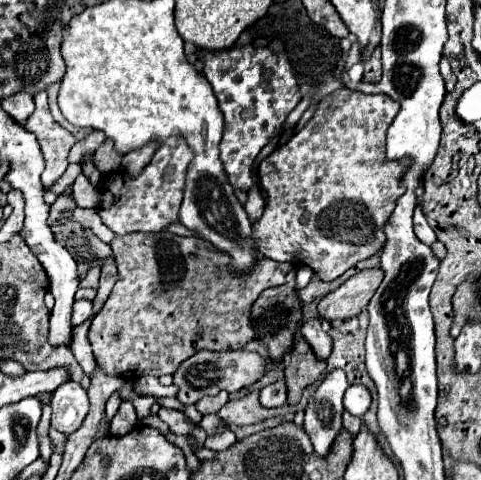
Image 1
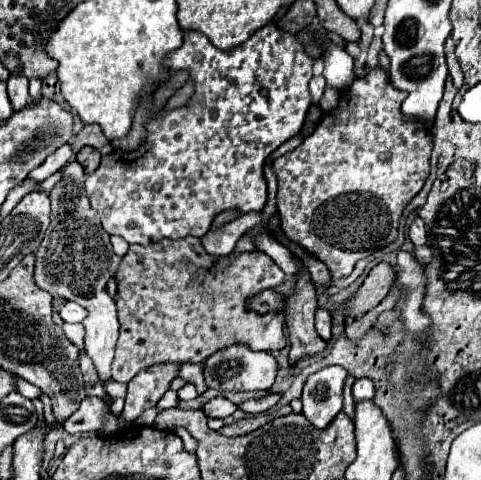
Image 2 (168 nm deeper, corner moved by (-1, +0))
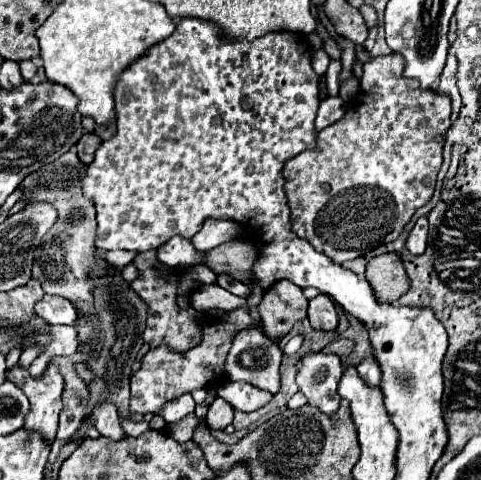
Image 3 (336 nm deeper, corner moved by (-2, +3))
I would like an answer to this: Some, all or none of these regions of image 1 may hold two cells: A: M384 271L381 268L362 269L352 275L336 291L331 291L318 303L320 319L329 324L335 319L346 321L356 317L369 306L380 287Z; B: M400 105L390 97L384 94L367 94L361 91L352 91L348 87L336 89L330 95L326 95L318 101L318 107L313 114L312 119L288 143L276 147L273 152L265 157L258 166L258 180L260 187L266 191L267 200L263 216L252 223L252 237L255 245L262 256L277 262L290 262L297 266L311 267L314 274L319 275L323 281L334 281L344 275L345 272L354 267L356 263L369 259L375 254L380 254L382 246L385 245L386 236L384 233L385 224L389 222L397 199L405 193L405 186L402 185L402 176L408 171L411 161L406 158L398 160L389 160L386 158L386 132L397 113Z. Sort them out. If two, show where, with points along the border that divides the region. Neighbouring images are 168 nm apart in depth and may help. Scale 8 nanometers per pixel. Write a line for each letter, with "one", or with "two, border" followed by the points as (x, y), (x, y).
A: one
B: one

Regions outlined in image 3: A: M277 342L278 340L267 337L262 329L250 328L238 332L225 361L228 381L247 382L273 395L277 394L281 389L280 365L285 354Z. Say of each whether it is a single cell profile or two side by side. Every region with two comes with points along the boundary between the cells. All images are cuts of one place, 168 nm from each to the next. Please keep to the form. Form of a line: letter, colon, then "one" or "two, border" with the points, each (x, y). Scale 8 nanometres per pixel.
A: one

